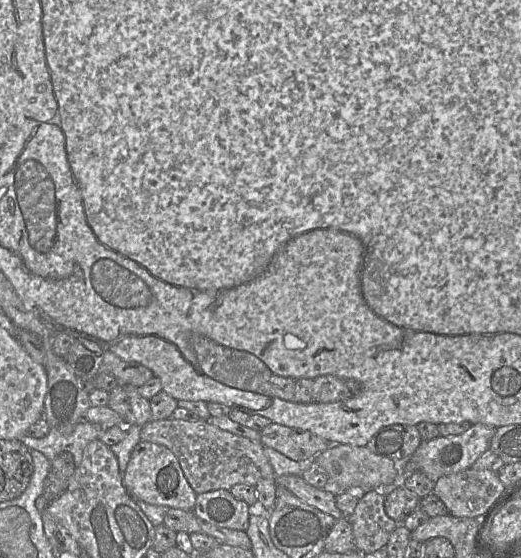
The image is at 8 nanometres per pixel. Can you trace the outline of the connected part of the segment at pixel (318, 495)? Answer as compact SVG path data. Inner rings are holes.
M295 475L279 476L277 482L306 504L332 516L335 520L344 518L336 505L335 494L331 490L313 487L305 482L301 476Z

